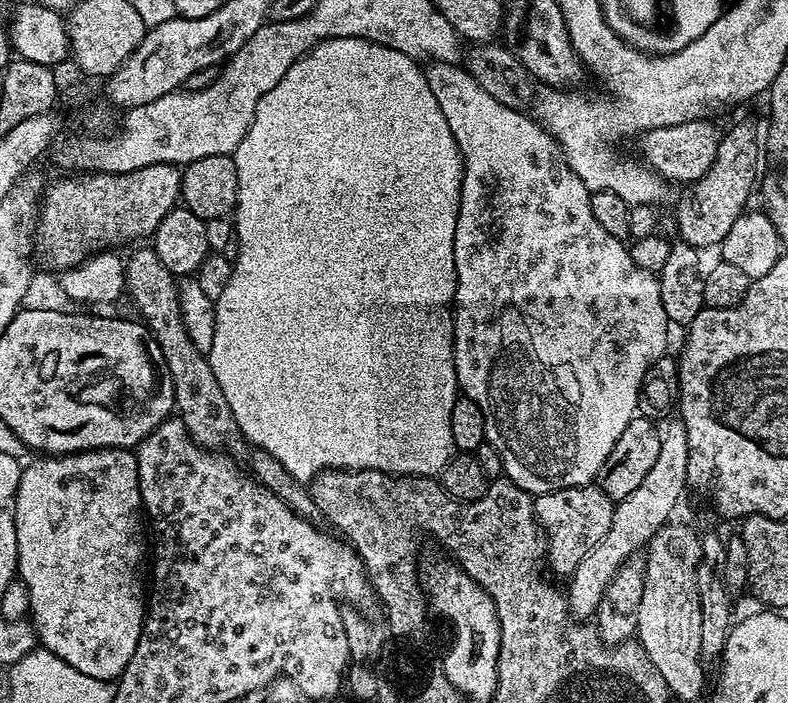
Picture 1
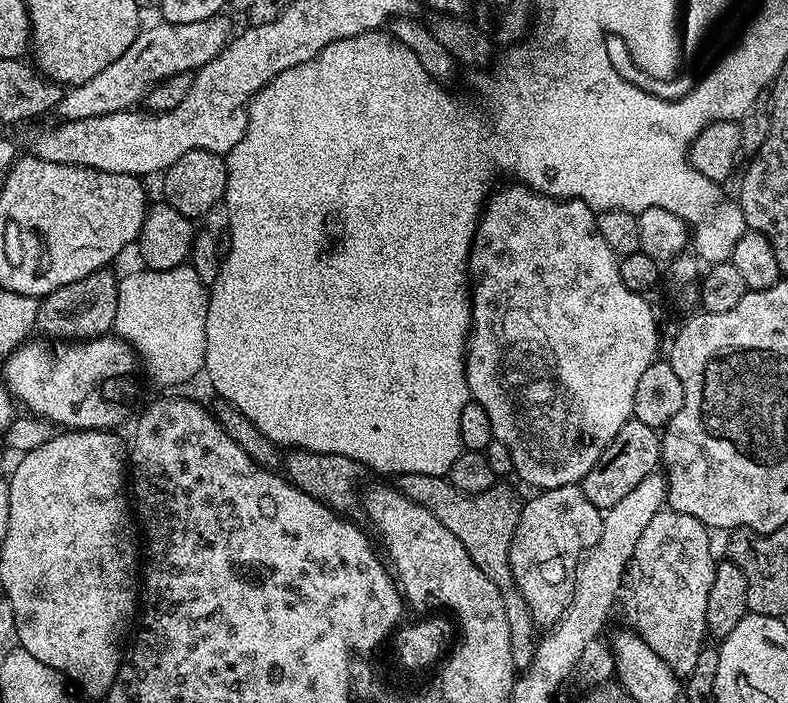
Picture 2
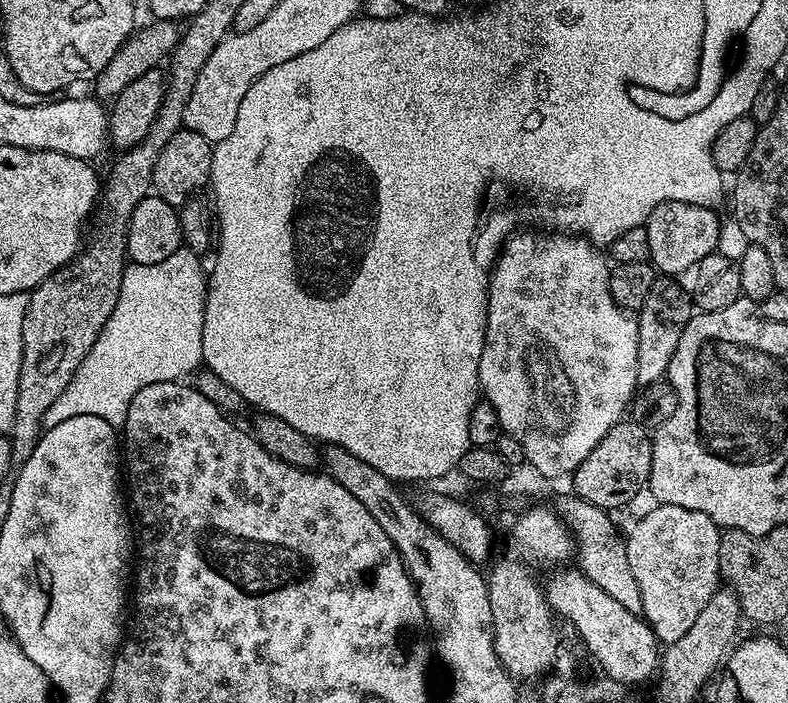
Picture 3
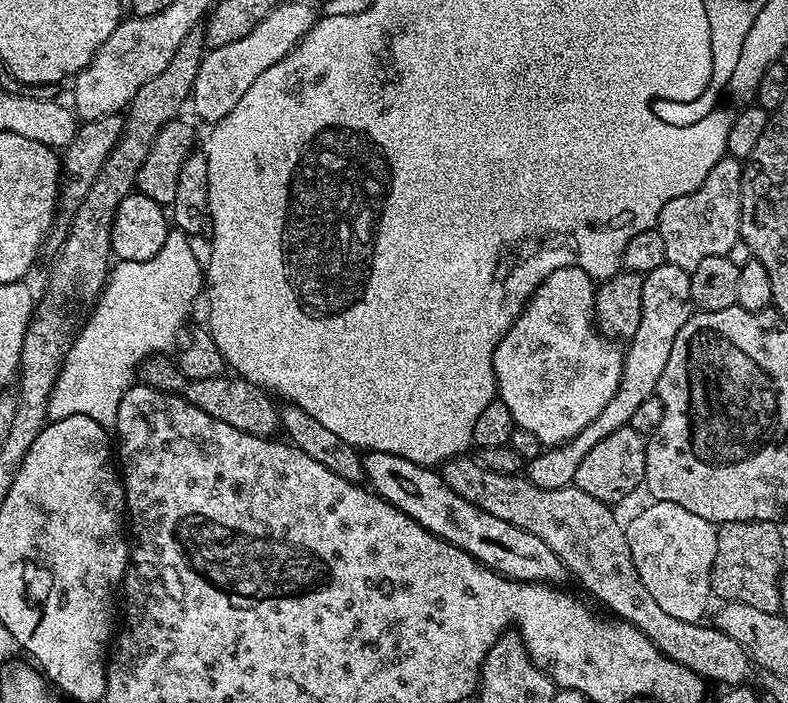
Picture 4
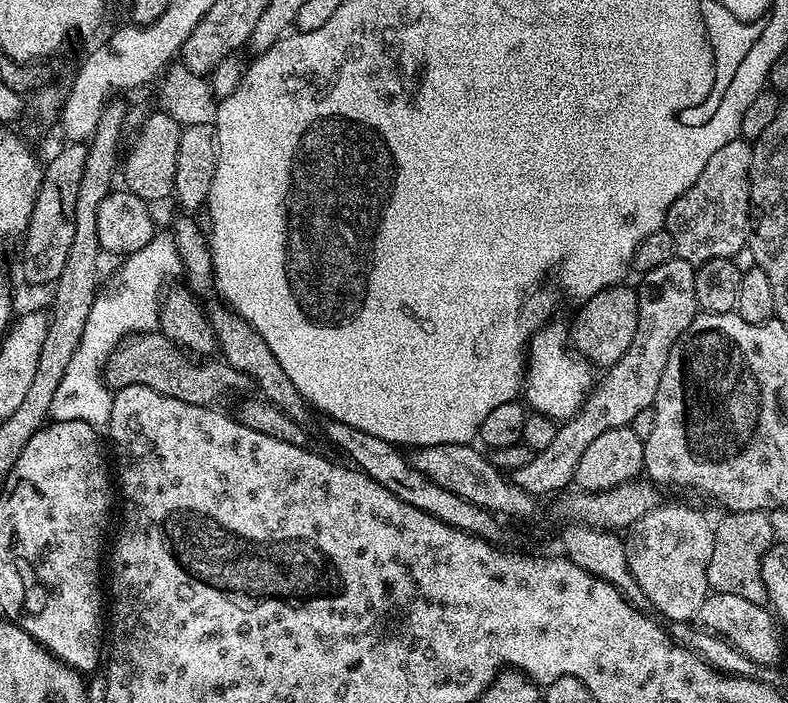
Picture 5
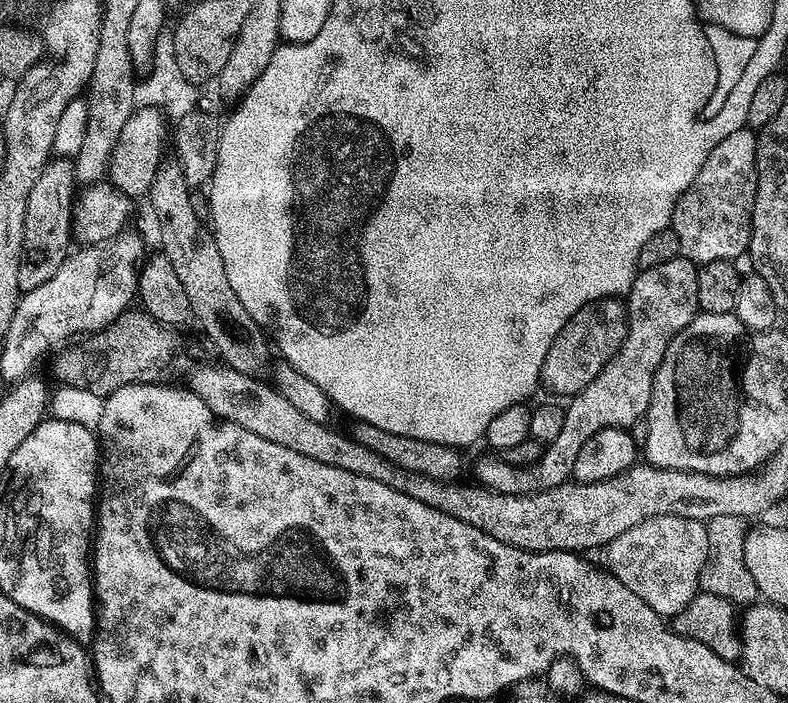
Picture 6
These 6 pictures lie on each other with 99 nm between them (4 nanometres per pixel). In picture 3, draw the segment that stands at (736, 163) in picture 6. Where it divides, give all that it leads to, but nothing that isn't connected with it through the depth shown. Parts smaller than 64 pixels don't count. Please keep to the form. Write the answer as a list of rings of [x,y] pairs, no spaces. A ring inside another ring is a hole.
[[[662,202],[648,216],[646,238],[650,238],[648,260],[657,273],[668,278],[679,277],[679,272],[691,273],[702,258],[717,251],[720,244],[720,220],[715,207],[707,208],[690,202]]]

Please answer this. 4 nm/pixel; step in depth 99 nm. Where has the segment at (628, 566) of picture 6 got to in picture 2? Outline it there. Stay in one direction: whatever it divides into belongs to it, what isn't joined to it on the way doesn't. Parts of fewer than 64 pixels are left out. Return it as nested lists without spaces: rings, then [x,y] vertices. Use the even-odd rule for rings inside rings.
[[[661,510],[650,518],[650,526],[638,538],[635,567],[640,567],[644,577],[636,584],[636,624],[641,638],[674,670],[676,675],[687,678],[692,675],[698,662],[698,654],[706,640],[708,623],[706,622],[706,602],[710,598],[710,586],[714,582],[717,557],[712,557],[712,540],[710,530],[698,518],[690,518],[690,514],[678,514],[671,510]]]

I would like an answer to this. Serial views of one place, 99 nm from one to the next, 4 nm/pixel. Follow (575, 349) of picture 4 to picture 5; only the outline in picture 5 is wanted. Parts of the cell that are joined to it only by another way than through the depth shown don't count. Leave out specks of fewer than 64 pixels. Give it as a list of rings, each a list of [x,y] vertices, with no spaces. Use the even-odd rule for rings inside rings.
[[[547,323],[532,335],[526,349],[526,387],[522,396],[533,413],[563,422],[575,416],[588,399],[594,387],[594,368],[570,347],[569,325],[556,323]]]

